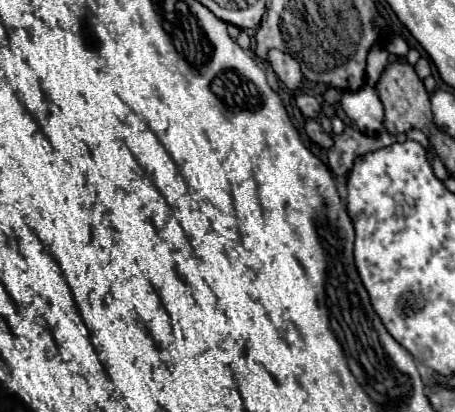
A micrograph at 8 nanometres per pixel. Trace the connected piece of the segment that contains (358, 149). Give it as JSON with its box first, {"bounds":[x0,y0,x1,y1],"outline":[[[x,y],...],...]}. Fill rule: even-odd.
{"bounds":[321,117,397,175],"outline":[[[321,117],[321,125],[327,131],[327,135],[331,135],[331,139],[333,139],[333,147],[329,149],[327,157],[329,157],[329,167],[335,175],[347,175],[353,167],[355,157],[381,149],[381,147],[387,147],[397,141],[397,137],[387,131],[375,133],[375,135],[365,135],[353,125],[345,127],[343,135],[335,135],[331,131],[329,117]]]}

